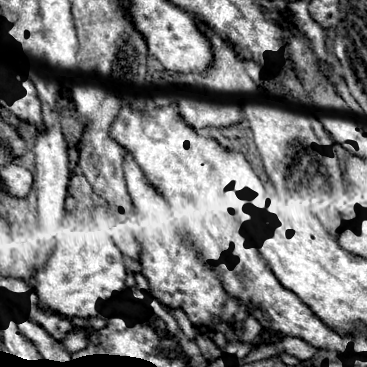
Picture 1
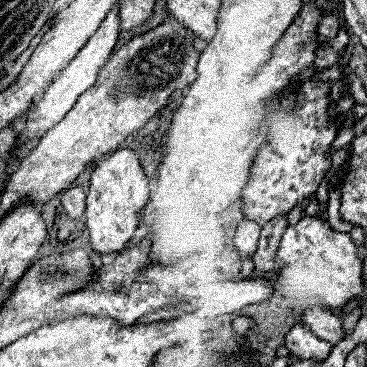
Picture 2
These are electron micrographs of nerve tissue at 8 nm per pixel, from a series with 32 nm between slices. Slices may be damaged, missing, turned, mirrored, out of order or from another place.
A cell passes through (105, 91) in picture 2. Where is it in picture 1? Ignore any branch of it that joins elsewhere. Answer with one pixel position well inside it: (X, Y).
(298, 155)

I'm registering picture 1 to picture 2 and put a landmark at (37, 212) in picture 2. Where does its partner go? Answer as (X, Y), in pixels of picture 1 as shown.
(189, 64)

